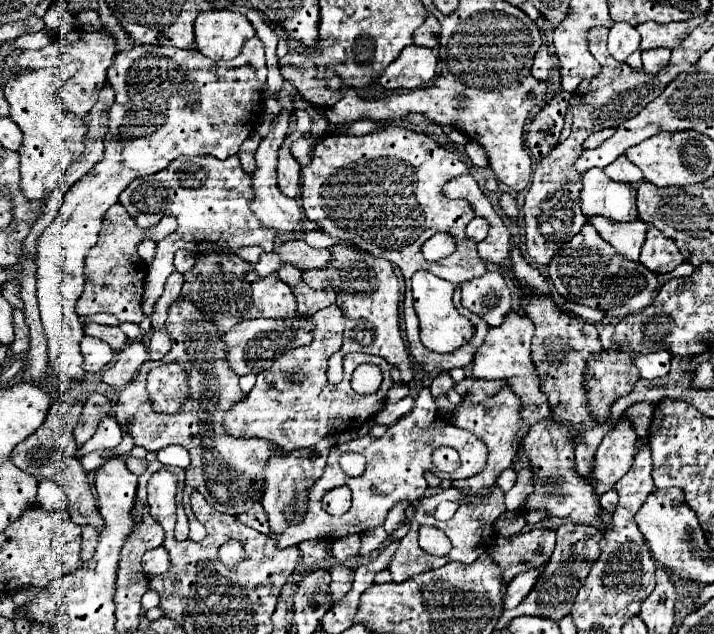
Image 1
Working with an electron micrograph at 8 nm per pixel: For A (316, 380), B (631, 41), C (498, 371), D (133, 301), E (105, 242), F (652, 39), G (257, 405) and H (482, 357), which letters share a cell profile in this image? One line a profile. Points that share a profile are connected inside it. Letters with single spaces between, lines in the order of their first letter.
A G
B
C H
D E
F

